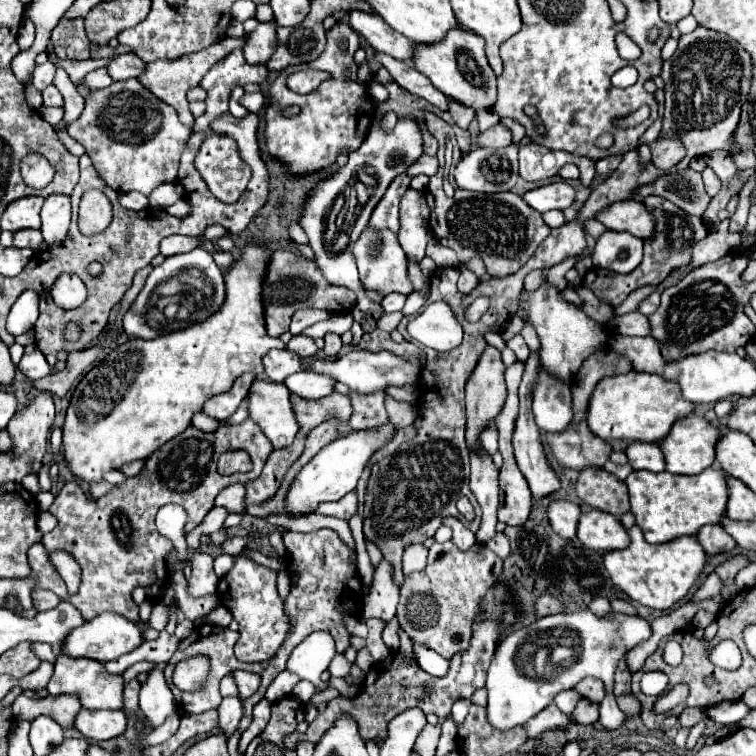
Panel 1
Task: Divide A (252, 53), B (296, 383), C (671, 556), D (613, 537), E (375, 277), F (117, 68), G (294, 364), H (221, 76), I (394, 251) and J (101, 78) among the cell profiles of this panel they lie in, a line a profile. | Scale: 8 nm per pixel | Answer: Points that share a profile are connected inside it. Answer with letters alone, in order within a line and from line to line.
A
B
C
D
E I
F
G
H
J

